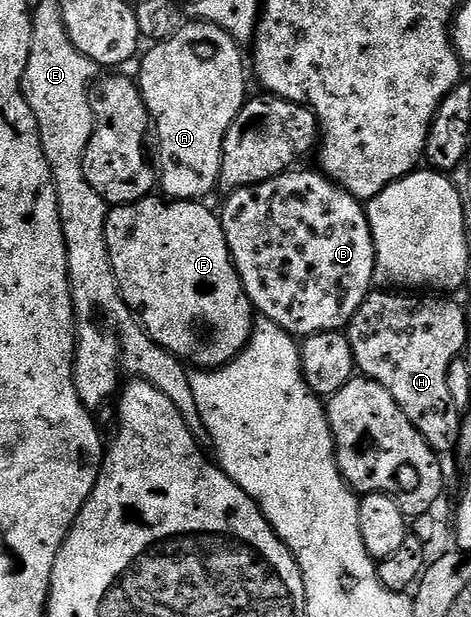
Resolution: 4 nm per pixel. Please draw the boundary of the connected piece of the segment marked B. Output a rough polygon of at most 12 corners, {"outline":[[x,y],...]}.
{"outline":[[293,168],[218,210],[257,315],[343,331],[376,253],[365,203]]}

